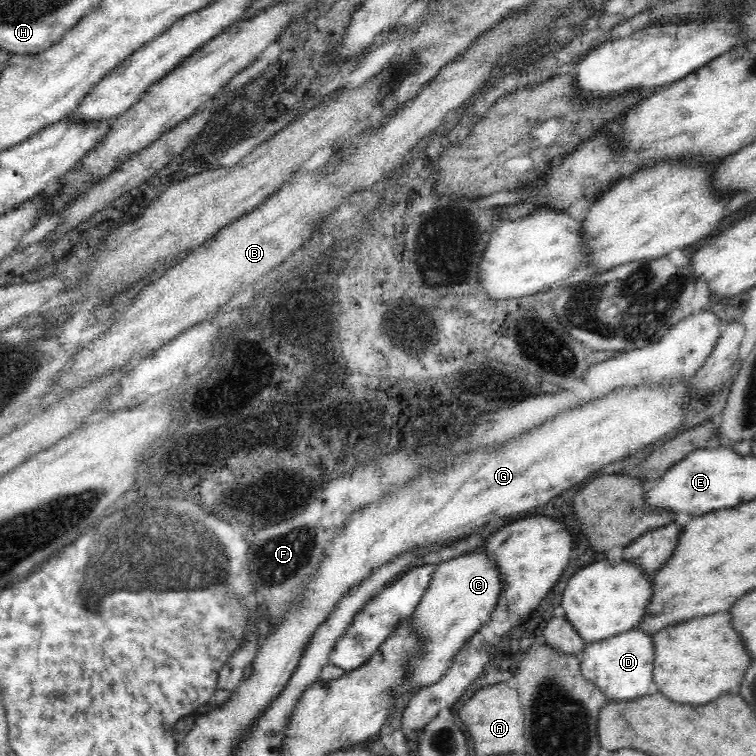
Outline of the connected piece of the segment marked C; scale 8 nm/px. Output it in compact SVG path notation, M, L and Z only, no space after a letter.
M470 551L435 566L430 586L411 616L411 626L417 628L417 636L422 641L419 657L412 660L408 672L413 692L434 685L444 677L466 639L489 621L500 591L499 569L487 554Z

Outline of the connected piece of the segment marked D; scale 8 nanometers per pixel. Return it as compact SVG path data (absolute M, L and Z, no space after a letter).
M632 629L622 634L585 644L580 659L583 678L594 683L610 701L633 701L653 691L653 640L650 634Z

